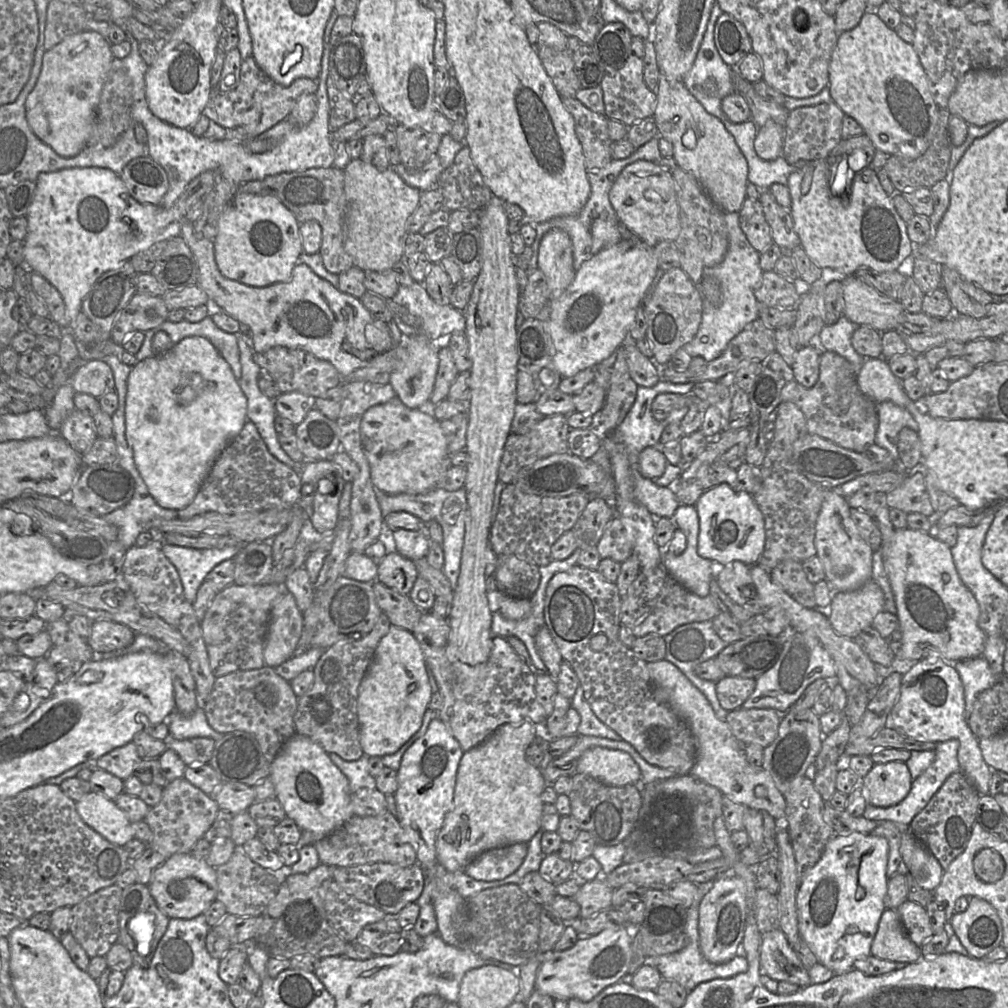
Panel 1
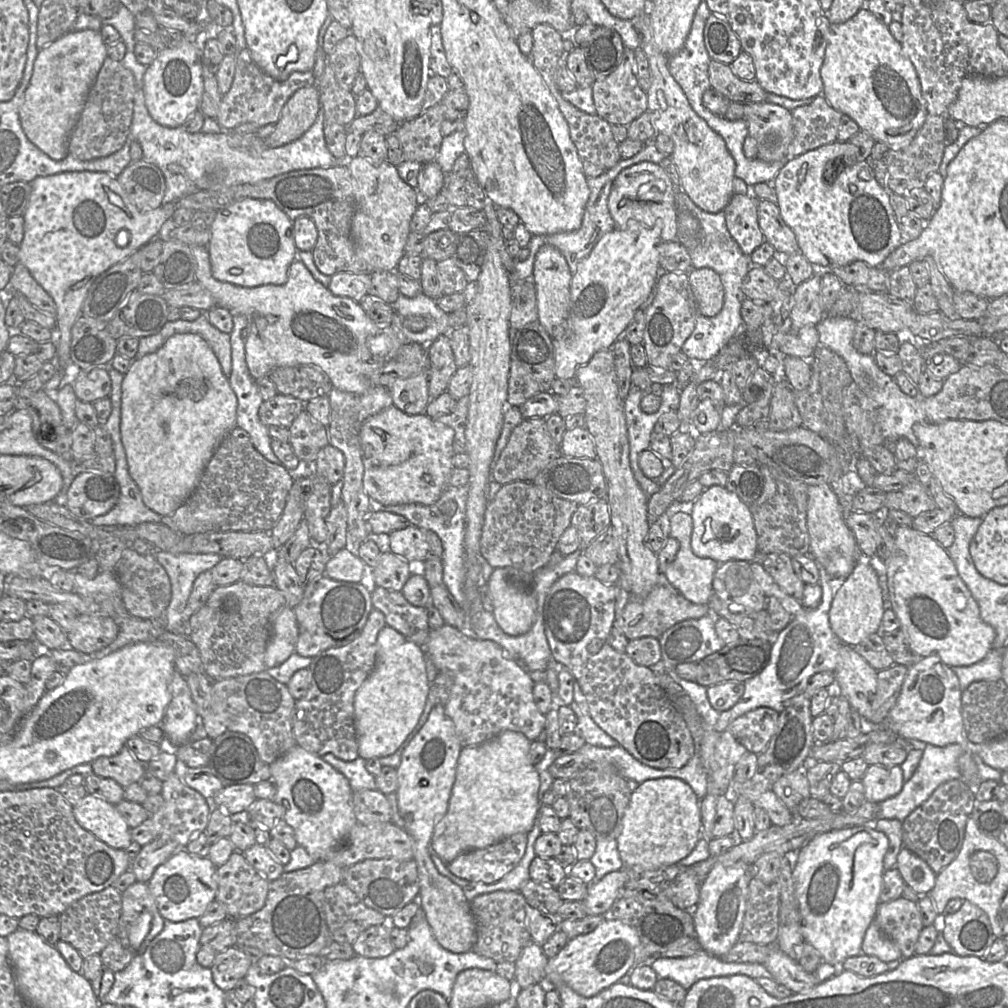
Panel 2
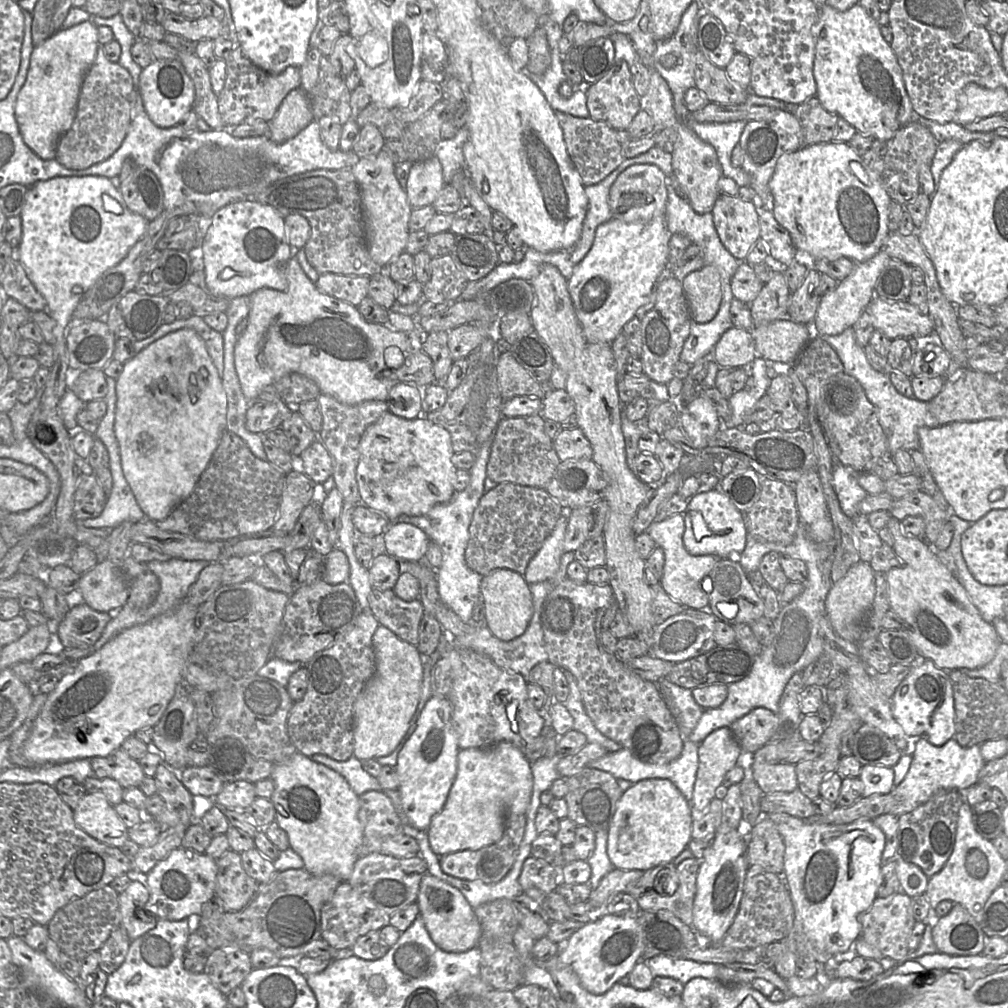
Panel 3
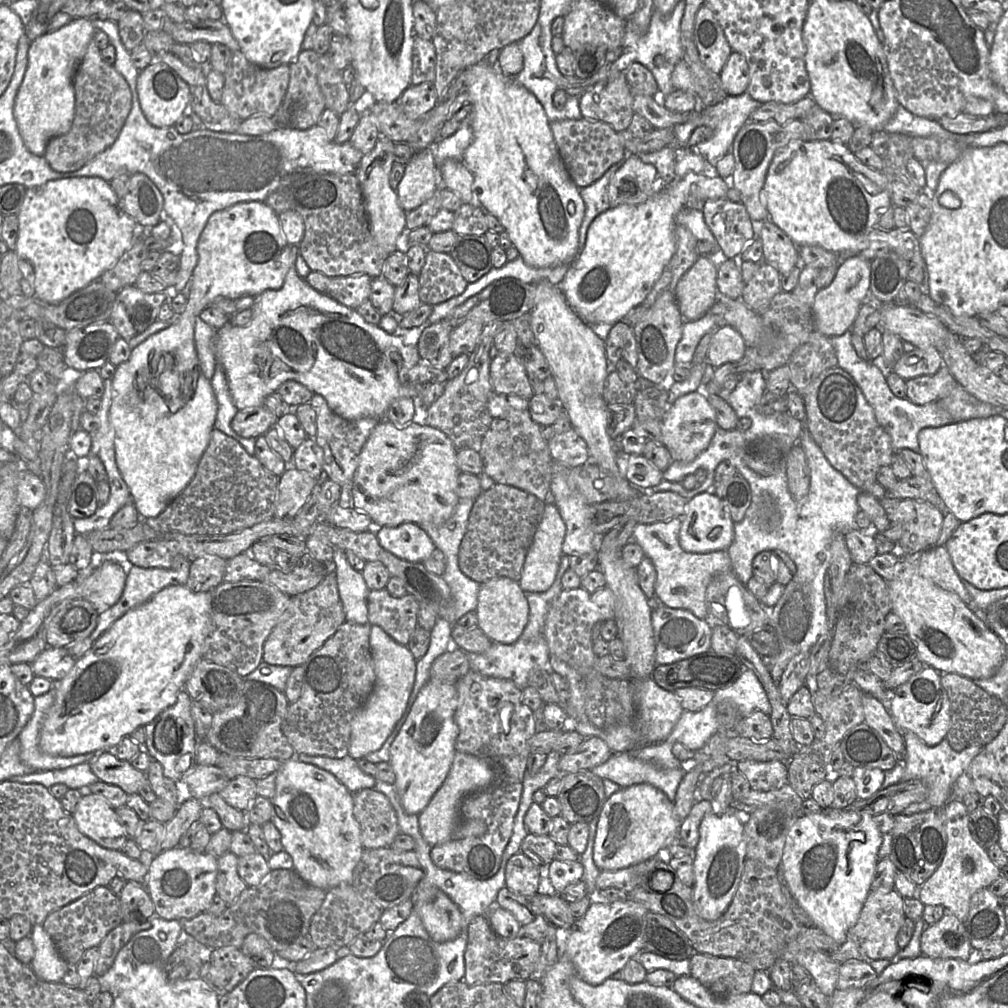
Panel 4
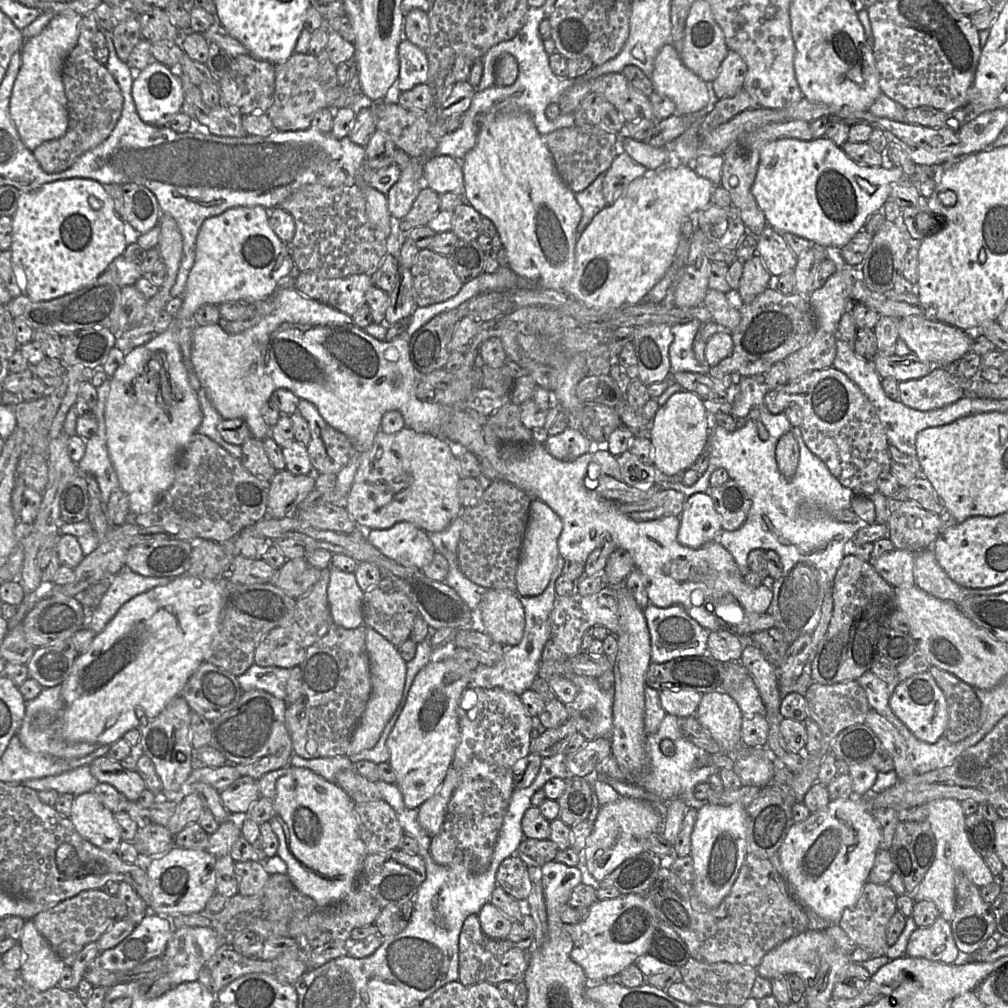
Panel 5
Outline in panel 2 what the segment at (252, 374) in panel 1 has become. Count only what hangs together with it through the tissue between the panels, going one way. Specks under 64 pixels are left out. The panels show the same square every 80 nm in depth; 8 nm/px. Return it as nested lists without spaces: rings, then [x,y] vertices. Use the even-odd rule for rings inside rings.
[[[240,314],[233,315],[233,329],[230,332],[232,370],[228,379],[237,397],[237,427],[245,430],[249,434],[253,446],[268,461],[281,464],[271,448],[270,443],[272,437],[269,434],[269,428],[260,421],[258,415],[259,408],[264,400],[259,392],[257,381],[251,376],[245,360],[245,340],[241,335],[245,327],[247,327],[246,317]]]

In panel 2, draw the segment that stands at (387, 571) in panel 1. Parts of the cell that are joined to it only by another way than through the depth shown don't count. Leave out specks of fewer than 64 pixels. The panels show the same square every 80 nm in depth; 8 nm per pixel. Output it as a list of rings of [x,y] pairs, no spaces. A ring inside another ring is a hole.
[[[392,552],[382,553],[372,571],[376,586],[400,592],[412,573],[411,563]]]

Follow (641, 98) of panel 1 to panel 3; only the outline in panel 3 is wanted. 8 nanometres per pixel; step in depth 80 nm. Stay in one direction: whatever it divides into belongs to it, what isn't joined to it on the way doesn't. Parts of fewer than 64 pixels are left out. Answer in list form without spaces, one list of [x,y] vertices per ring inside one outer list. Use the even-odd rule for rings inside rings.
[[[623,60],[615,62],[602,78],[591,84],[586,90],[586,95],[588,117],[603,121],[615,130],[626,130],[634,116],[641,110],[641,97],[634,89],[630,66]]]

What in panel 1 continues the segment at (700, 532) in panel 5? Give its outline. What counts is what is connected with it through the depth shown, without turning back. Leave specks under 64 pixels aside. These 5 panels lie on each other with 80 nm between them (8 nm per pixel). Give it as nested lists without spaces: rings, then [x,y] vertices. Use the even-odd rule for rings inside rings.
[[[721,483],[704,491],[695,507],[699,516],[697,552],[700,557],[723,565],[733,561],[749,566],[758,563],[765,546],[765,523],[752,495]]]

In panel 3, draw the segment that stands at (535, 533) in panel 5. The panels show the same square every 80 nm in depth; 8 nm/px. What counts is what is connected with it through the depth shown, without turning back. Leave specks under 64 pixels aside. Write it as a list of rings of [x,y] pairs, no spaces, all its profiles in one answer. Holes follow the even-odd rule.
[[[567,512],[562,515],[551,534],[545,539],[543,545],[530,560],[524,579],[530,585],[549,580],[557,573],[560,567],[560,559],[563,555],[563,542],[568,525]]]

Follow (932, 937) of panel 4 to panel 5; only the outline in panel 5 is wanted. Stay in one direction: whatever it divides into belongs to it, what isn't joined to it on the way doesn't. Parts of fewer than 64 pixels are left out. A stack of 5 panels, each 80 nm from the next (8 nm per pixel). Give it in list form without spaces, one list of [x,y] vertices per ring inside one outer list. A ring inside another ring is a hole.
[[[940,916],[928,927],[917,928],[910,936],[906,956],[952,964],[959,955],[950,921]]]

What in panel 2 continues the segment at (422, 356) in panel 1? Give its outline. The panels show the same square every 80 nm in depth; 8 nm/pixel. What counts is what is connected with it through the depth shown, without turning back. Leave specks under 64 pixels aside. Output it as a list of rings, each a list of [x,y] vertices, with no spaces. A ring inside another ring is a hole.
[[[428,373],[397,379],[387,388],[392,404],[409,415],[423,413],[430,401]]]

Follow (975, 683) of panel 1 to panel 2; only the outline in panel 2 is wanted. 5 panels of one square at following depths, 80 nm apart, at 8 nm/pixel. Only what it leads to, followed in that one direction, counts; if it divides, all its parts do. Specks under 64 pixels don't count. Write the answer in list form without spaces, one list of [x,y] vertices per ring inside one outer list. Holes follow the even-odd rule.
[[[991,648],[987,655],[975,664],[950,667],[958,677],[961,692],[976,681],[1001,679],[1002,655],[1003,650]]]

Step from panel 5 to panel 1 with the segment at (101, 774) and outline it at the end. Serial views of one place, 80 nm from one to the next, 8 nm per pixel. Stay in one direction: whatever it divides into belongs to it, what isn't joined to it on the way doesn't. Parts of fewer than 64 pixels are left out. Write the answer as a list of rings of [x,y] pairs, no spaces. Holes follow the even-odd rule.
[[[131,741],[98,758],[94,762],[94,767],[125,780],[135,773],[141,760],[136,745]]]

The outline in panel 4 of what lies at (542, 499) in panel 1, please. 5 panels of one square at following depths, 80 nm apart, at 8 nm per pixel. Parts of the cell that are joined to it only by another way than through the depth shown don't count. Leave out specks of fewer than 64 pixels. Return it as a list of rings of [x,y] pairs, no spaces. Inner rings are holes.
[[[495,483],[482,491],[473,504],[460,544],[460,570],[480,584],[497,577],[507,577],[519,582],[545,504],[545,500],[511,485]]]

